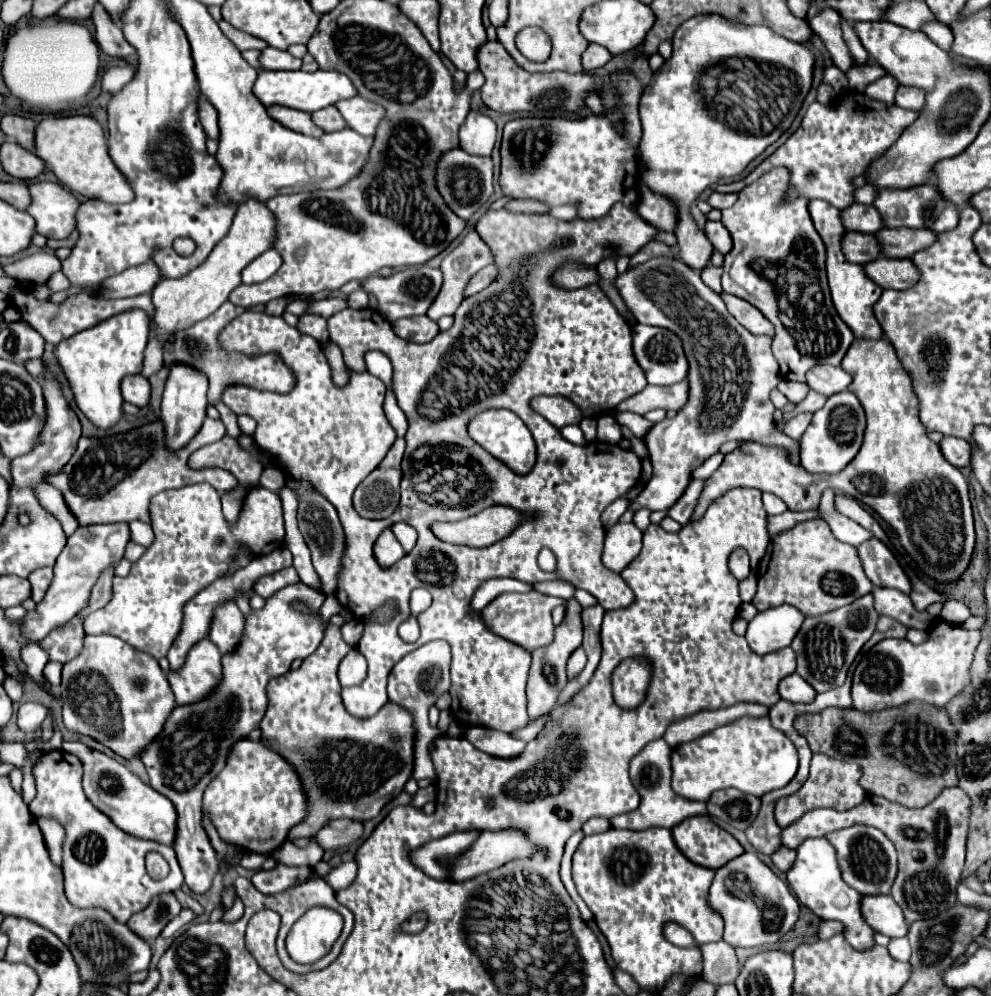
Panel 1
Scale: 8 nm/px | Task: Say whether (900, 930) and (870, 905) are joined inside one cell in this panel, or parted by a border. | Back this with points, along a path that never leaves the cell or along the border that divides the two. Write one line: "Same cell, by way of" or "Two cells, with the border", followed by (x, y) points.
Same cell, by way of (889, 916)

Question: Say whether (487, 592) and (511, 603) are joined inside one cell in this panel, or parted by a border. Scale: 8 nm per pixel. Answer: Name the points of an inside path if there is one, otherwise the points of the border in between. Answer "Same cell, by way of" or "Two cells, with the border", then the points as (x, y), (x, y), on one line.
Two cells, with the border (481, 612), (484, 608), (486, 608), (488, 604), (490, 604), (490, 602), (492, 602), (492, 600), (498, 598), (500, 594), (526, 593), (534, 590)

